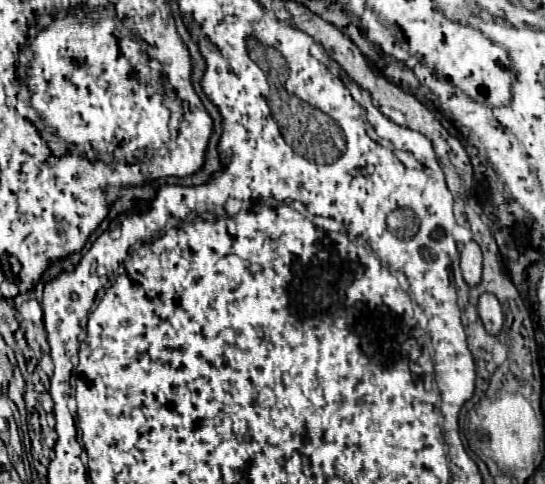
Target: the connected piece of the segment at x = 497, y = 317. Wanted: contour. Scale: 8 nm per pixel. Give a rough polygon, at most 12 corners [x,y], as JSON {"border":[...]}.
{"border":[[493,294],[479,298],[479,318],[491,336],[503,332],[503,310]]}

